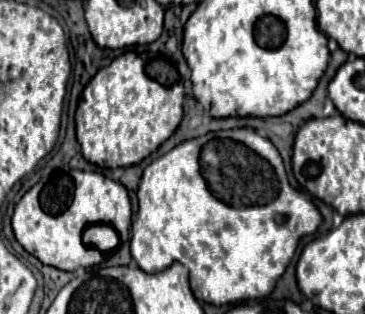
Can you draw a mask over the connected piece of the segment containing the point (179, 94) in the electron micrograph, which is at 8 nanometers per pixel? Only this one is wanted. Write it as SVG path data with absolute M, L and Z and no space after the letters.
M124 52L119 58L115 58L109 66L101 68L101 70L95 74L95 82L93 82L93 78L91 78L91 82L89 82L89 84L85 86L85 90L81 92L79 106L77 106L77 114L75 114L77 142L79 142L79 146L81 146L81 154L83 154L83 158L85 158L87 162L91 162L91 164L95 164L95 166L101 166L101 168L119 168L119 166L127 168L127 166L139 164L143 158L147 158L149 154L153 154L153 152L177 130L181 118L183 118L183 84L175 84L175 86L171 86L171 88L161 86L159 82L151 80L151 78L145 74L145 62L143 62L143 58L141 58L139 54L135 52Z

